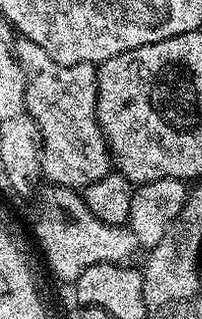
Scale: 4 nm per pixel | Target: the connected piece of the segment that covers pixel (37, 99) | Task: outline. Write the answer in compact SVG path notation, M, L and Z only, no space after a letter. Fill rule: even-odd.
M20 38L16 41L16 60L22 66L24 78L26 80L26 110L30 114L30 118L36 123L36 128L40 132L40 170L43 179L48 179L47 183L52 186L61 188L74 188L83 190L89 188L94 182L98 182L98 178L107 176L113 171L112 154L108 150L108 144L104 141L104 135L100 129L100 123L96 117L96 69L95 64L59 64L54 62L54 58L50 58L50 54L46 54L46 50L42 50L42 46L38 46L34 42Z

